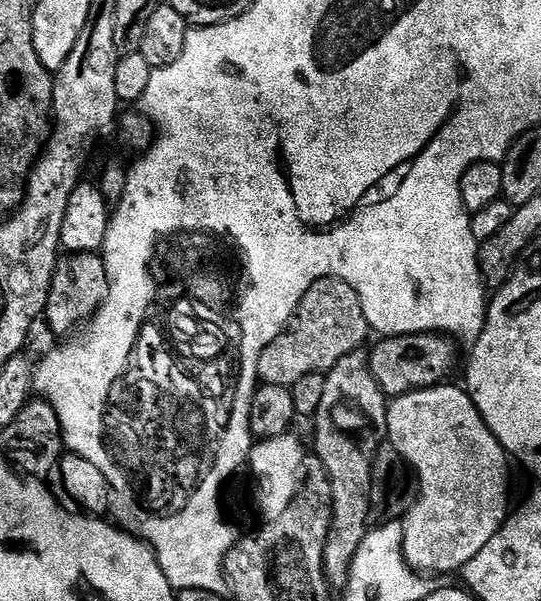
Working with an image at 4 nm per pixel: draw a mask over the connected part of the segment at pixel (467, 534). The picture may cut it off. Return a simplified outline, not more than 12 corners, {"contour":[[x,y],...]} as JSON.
{"contour":[[462,385],[410,390],[403,554],[462,571],[505,517],[508,455]]}

